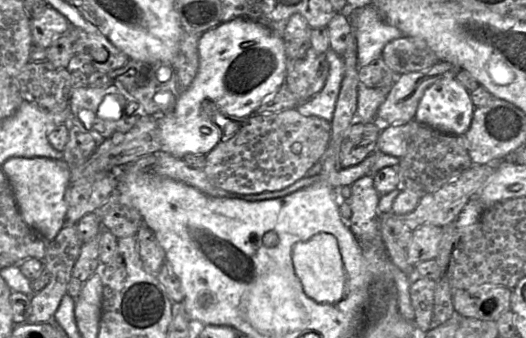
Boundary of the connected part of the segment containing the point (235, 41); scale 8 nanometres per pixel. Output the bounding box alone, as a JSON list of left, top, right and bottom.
[157,18,288,158]

